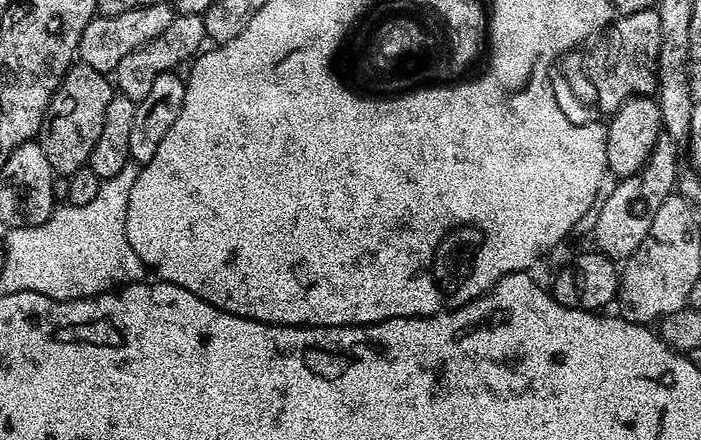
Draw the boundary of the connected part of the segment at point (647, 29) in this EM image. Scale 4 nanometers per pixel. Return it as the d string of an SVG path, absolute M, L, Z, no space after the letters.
M655 7L638 10L634 14L623 14L613 19L607 28L603 29L600 41L592 48L588 56L588 76L592 79L592 88L596 91L594 104L601 113L613 114L632 96L649 96L658 88L658 54L662 46L662 21Z

